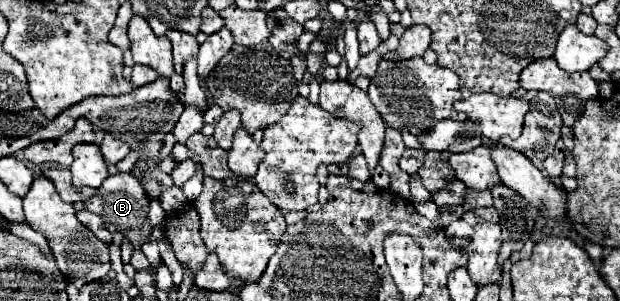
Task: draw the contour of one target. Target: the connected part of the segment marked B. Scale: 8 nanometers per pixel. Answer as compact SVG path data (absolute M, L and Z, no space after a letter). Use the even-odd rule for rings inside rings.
M120 172L110 176L102 186L100 192L86 202L86 210L98 214L106 226L110 226L110 232L122 232L126 240L132 242L134 250L138 250L152 234L152 224L148 220L148 208L150 198L146 196L142 184L128 172Z

